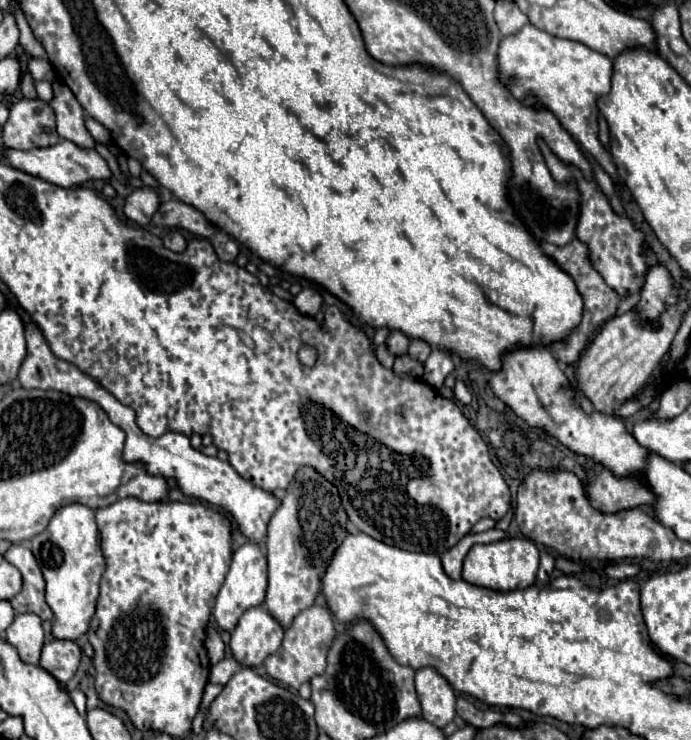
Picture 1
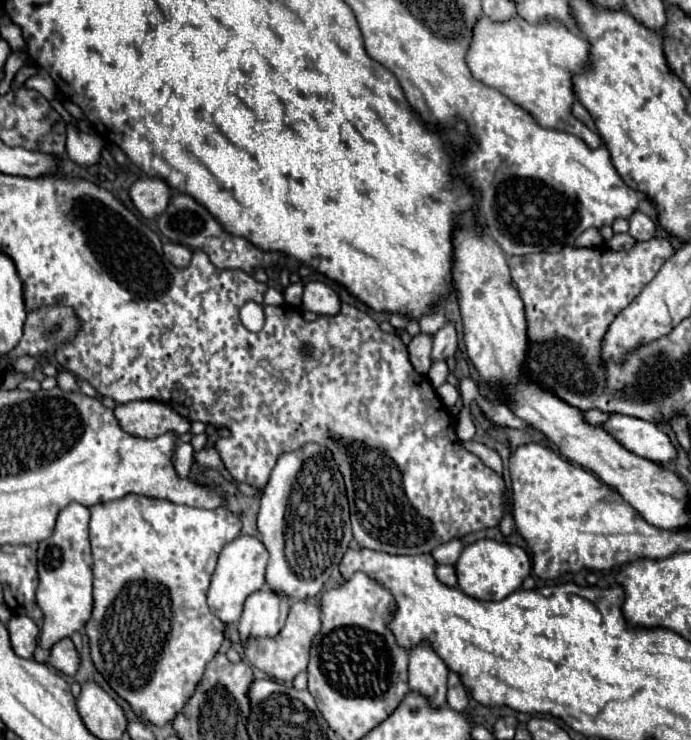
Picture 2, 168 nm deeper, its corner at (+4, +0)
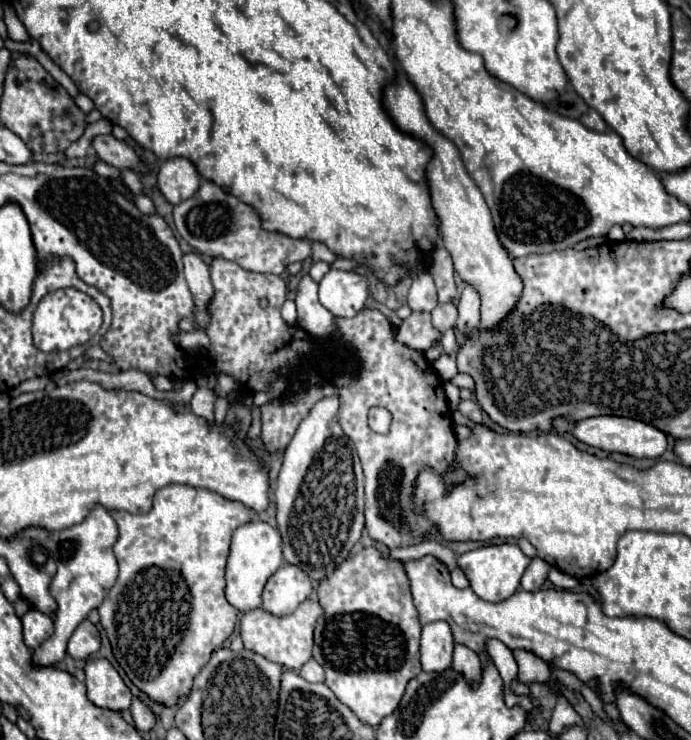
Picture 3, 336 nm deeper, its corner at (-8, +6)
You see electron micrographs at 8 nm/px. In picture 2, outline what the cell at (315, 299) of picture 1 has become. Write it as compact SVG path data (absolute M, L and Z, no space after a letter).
M310 281L304 285L302 311L312 311L316 315L336 315L340 311L340 299L332 287L320 281Z

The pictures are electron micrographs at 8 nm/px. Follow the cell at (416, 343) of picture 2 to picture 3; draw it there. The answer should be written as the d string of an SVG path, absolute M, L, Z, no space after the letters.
M450 301L450 303L440 303L434 307L432 311L432 323L438 331L446 331L448 327L454 327L456 323L456 315L458 315L458 309L456 309L456 303Z

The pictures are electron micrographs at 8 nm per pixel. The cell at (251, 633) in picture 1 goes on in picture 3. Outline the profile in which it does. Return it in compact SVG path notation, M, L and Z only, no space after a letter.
M284 563L266 583L262 593L262 607L284 617L292 613L312 593L312 579L298 565Z

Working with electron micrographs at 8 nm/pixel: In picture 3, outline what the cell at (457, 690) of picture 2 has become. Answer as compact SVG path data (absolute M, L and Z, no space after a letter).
M456 643L454 645L454 657L452 657L452 669L462 673L470 683L478 683L480 681L480 657L468 649L466 645Z

